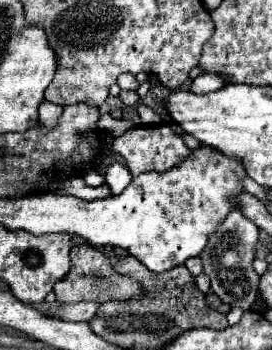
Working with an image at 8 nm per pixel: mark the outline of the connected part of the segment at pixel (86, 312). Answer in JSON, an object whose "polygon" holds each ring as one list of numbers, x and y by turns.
{"polygon":[[77,302,77,304,67,304,63,308,57,308,57,310,45,308,45,312,55,318,69,320,69,322,89,322,89,318,97,314,99,306,101,306,99,302]]}

